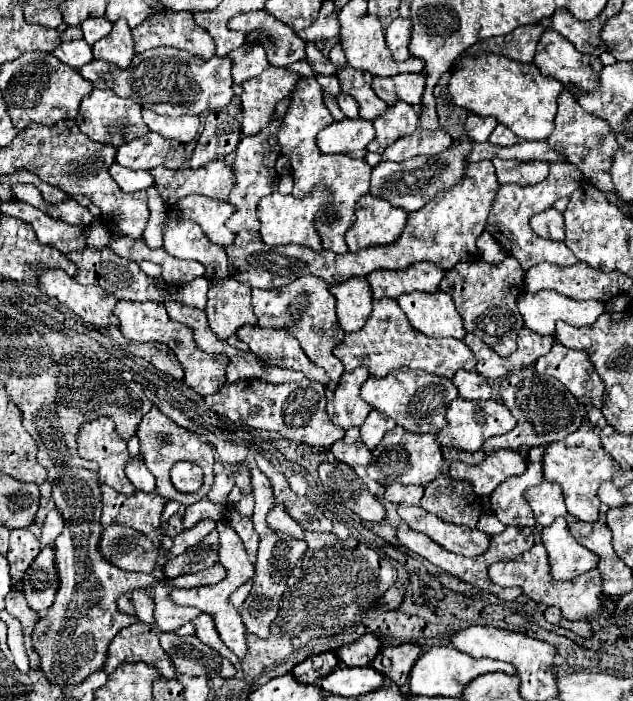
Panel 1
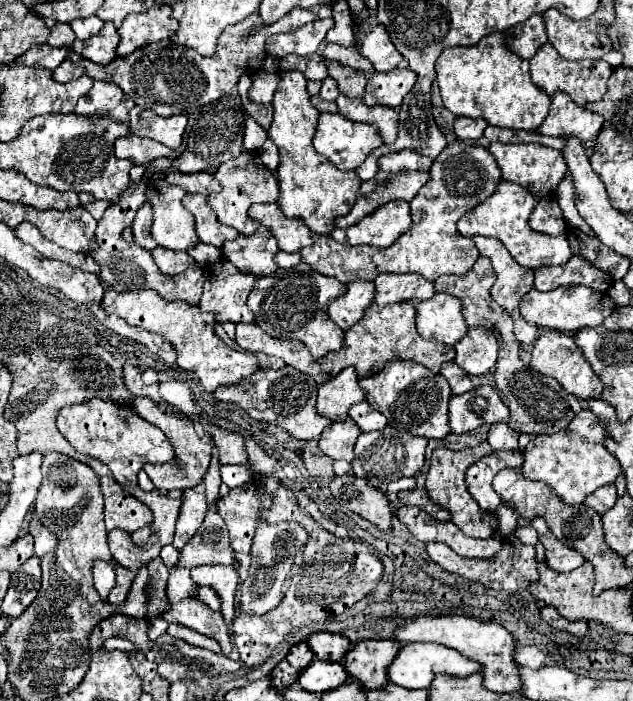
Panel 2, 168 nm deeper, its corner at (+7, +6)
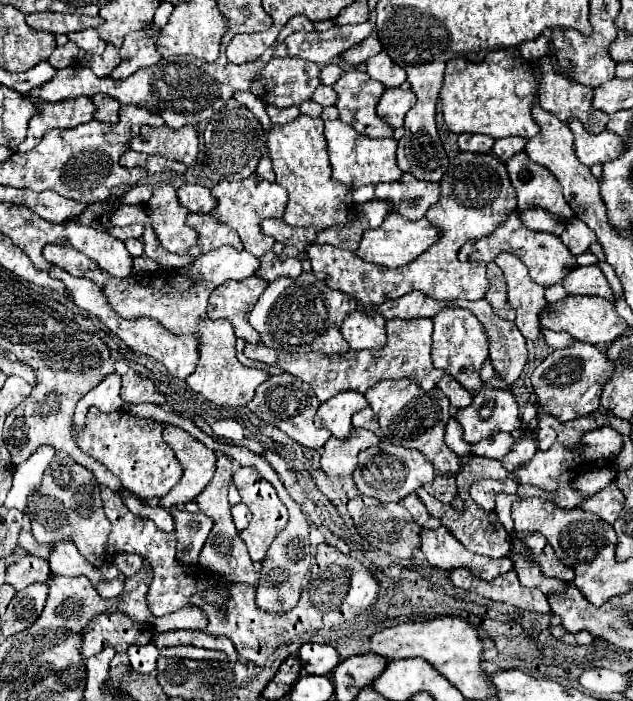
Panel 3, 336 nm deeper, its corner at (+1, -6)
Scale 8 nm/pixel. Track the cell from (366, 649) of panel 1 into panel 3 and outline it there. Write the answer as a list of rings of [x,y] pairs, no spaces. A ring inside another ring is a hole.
[[[309,642],[299,648],[299,658],[301,658],[301,668],[313,676],[325,676],[339,662],[339,654],[333,646],[309,644]]]

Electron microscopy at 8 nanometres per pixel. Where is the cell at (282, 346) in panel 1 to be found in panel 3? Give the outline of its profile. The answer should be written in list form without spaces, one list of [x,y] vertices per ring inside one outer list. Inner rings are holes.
[[[429,318],[417,320],[389,320],[387,322],[387,346],[381,350],[349,350],[347,354],[323,354],[323,352],[291,353],[271,350],[265,344],[245,344],[245,356],[251,360],[265,362],[269,366],[278,366],[285,372],[307,382],[319,402],[329,400],[331,396],[343,390],[355,390],[365,394],[373,384],[381,380],[401,380],[409,378],[417,382],[423,390],[431,390],[437,380],[443,376],[431,362],[431,332],[433,324]]]

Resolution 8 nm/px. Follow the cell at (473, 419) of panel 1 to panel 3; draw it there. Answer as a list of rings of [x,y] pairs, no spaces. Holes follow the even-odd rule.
[[[481,388],[467,408],[457,414],[465,430],[465,442],[475,444],[497,432],[515,432],[521,428],[517,400],[511,390]]]

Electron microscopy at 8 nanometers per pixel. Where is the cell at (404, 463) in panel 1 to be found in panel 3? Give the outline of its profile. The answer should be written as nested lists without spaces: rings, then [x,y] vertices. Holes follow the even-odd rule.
[[[381,442],[377,448],[367,448],[359,454],[359,464],[353,472],[353,480],[361,494],[377,498],[377,500],[389,500],[399,502],[407,494],[415,492],[427,482],[433,482],[435,470],[433,466],[421,456],[417,450],[409,450],[403,446],[395,446],[389,442]]]

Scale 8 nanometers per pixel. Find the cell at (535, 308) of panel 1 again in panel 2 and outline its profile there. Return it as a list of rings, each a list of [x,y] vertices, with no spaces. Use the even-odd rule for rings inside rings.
[[[587,286],[555,288],[549,292],[539,292],[533,288],[519,302],[519,312],[529,324],[535,324],[537,328],[543,330],[559,330],[559,332],[575,332],[583,326],[597,326],[615,308],[617,308],[615,302],[609,300],[605,292],[595,292],[593,288]]]

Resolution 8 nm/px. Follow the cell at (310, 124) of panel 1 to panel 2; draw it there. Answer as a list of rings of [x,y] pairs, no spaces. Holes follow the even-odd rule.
[[[299,70],[285,72],[273,96],[273,122],[269,138],[279,148],[279,206],[285,216],[301,218],[311,232],[329,236],[335,220],[351,212],[361,180],[355,170],[339,170],[331,160],[315,152],[311,140],[317,128],[319,110],[311,106],[307,78]]]

